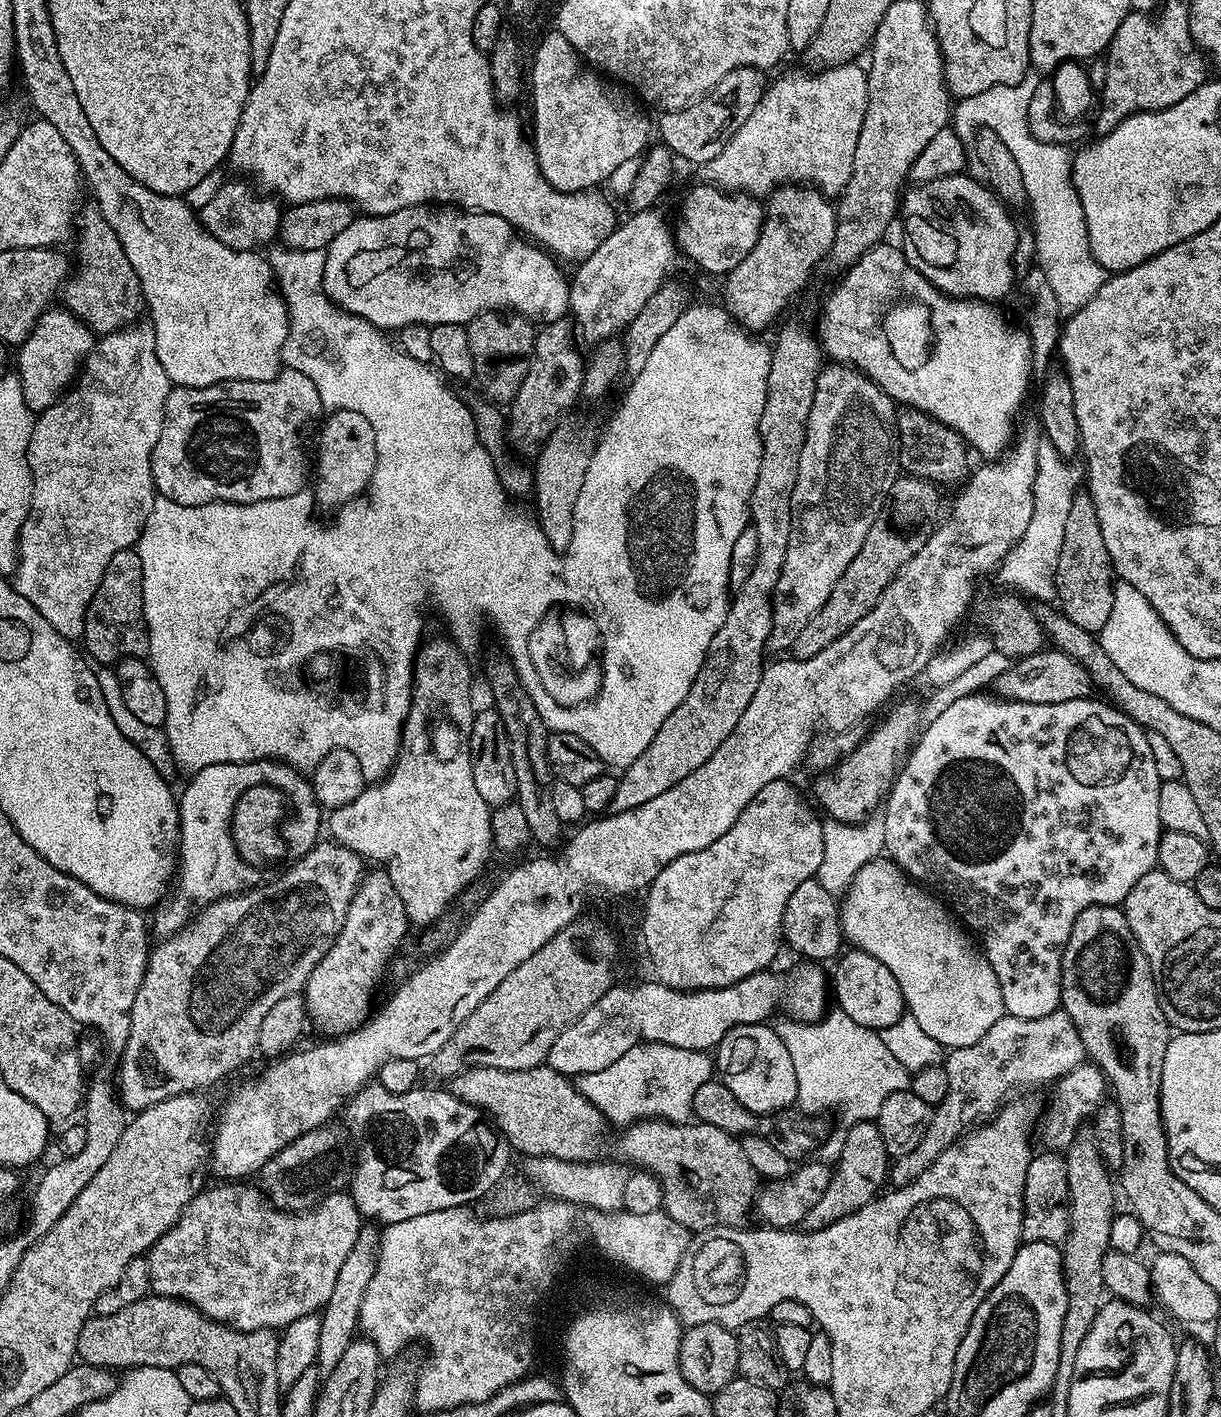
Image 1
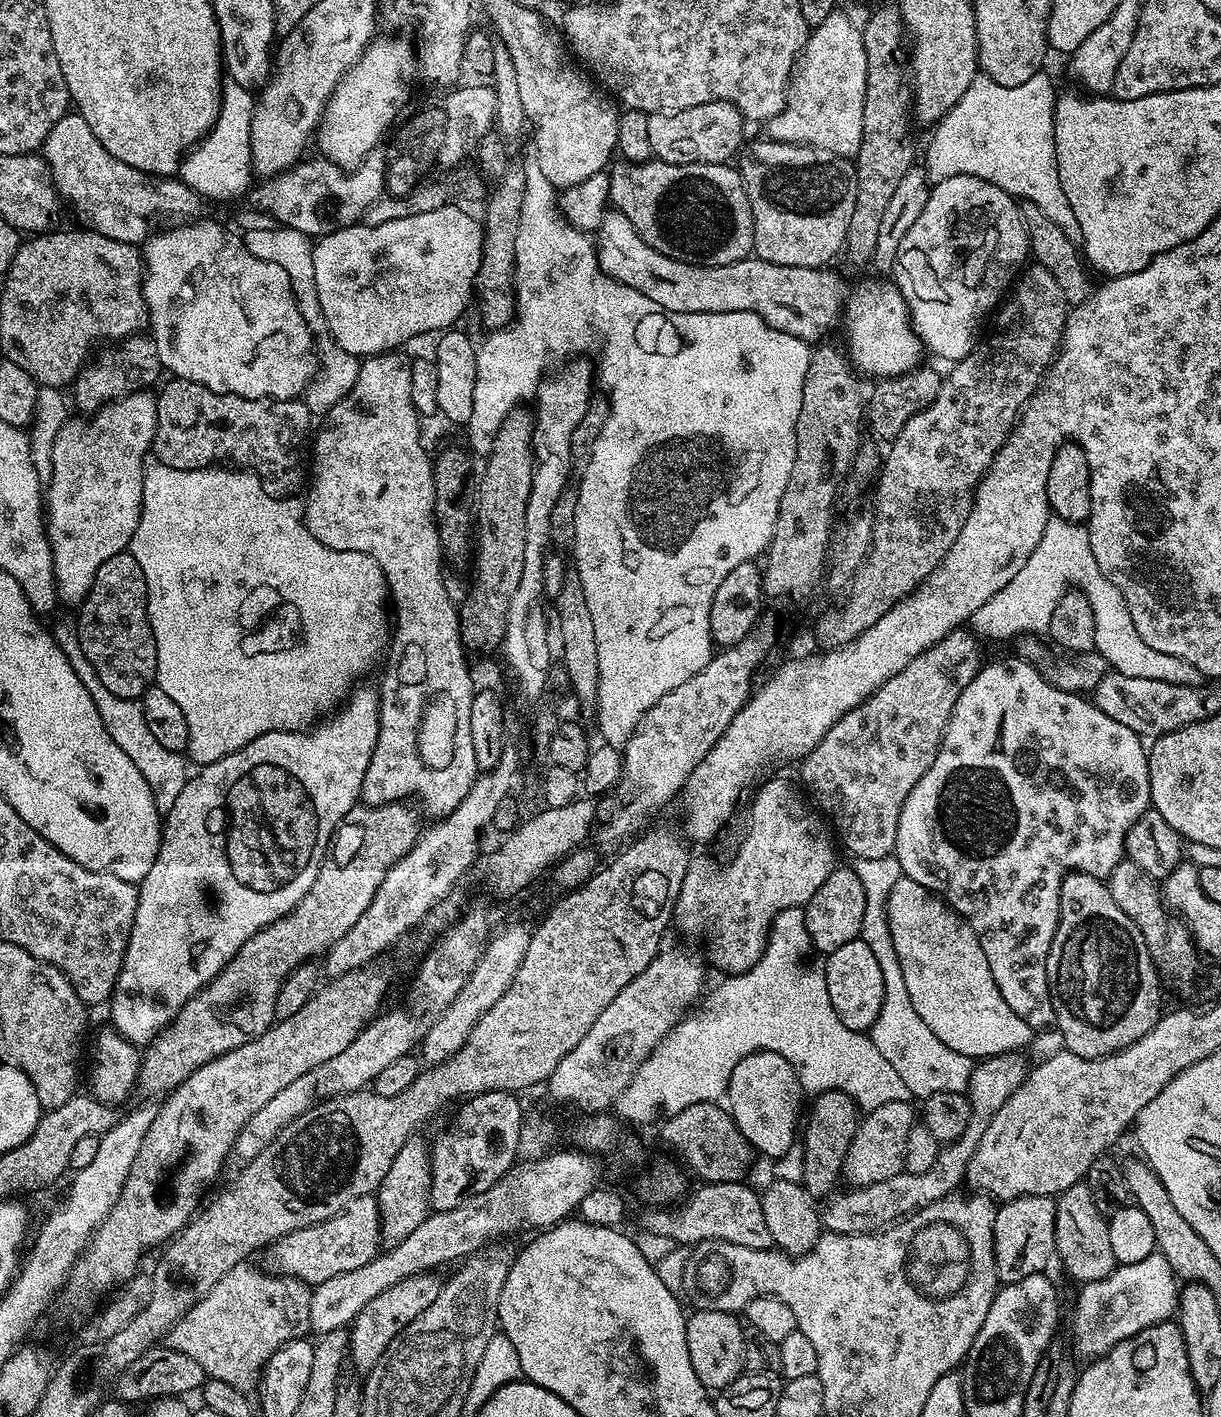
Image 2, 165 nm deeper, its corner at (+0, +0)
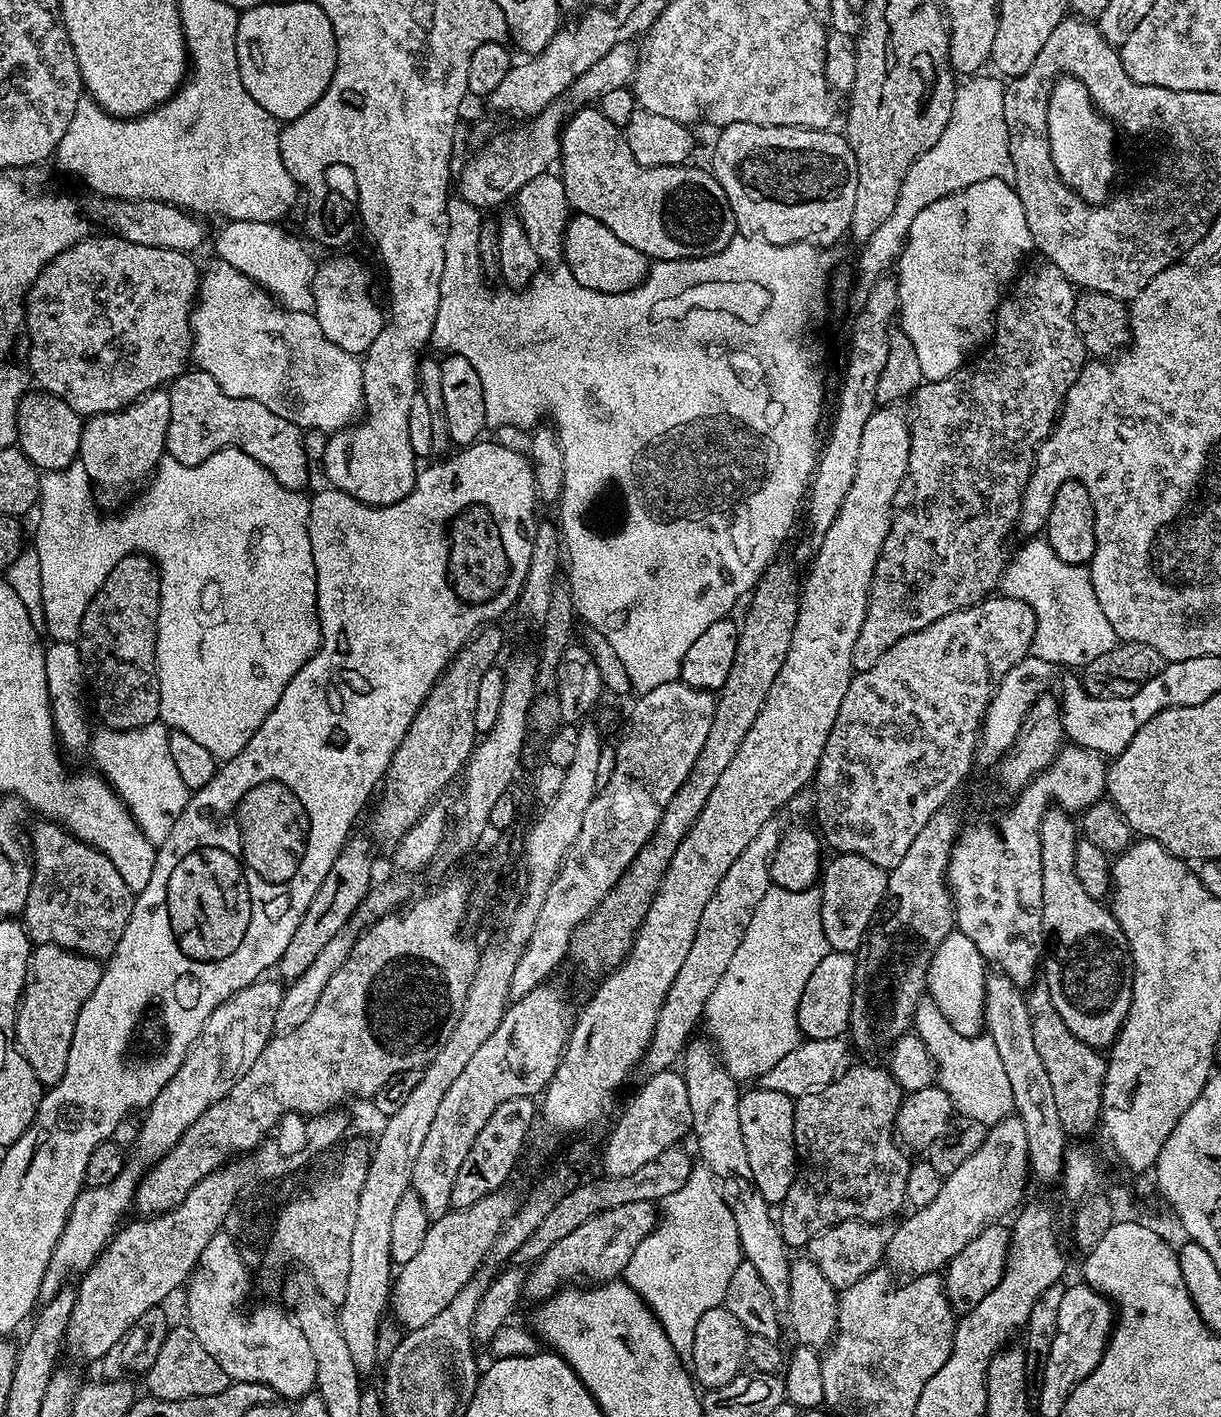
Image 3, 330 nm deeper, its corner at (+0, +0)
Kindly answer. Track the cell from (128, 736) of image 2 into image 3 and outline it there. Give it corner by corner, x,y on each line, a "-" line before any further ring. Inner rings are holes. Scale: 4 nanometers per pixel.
163,722
134,730
100,726
93,731
90,745
90,756
96,759
99,775
120,795
142,834
146,834
146,838
157,846
170,838
170,830
174,830
178,814
186,810
190,795
190,789
174,767
174,758
170,758
169,731
168,725

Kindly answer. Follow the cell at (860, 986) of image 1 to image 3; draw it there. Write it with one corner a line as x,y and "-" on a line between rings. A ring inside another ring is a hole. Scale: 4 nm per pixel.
828,951
806,982
806,990
802,990
802,998
798,1002
796,1017
801,1037
809,1040
841,1038
849,1031
855,974
856,957
853,953

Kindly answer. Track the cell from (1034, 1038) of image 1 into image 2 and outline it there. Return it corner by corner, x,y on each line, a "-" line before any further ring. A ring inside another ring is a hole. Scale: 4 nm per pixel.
1019,1051
1003,1052
997,1056
981,1059
973,1067
966,1093
972,1107
970,1122
957,1140
952,1140
941,1147
934,1166
930,1166
926,1174
910,1174
902,1171
894,1178
886,1178
886,1182
856,1186
851,1190
844,1190
848,1191
844,1193
841,1191
831,1201
833,1204
828,1209
823,1209
823,1227
827,1231
847,1236
861,1236
863,1232
879,1232
888,1225
912,1215
919,1208
930,1206
942,1197
955,1193
959,1189
956,1187
960,1183
962,1185
965,1183
970,1158
974,1158
974,1150
978,1150
978,1142
982,1142
982,1134
986,1134
990,1118
994,1118
994,1114
1002,1110
1006,1098
1010,1098
1010,1094
1014,1094
1014,1090
1018,1090
1018,1086
1022,1086
1022,1082
1028,1077
1030,1064
1020,1056
1023,1055

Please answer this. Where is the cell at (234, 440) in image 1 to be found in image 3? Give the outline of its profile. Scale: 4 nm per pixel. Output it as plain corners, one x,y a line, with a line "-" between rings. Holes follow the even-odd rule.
186,370
167,389
170,398
170,426
164,447
167,455
180,464
201,464
210,454
223,448
238,448
278,478
282,486
293,490
307,489
308,456
304,453
305,433
294,422
266,410
262,402
250,398
227,396
199,370

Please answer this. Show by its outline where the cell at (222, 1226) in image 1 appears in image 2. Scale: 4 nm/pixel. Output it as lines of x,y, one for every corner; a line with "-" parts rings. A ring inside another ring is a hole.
370,1195
354,1198
351,1206
337,1216
278,1238
268,1245
263,1256
268,1263
267,1271
277,1276
294,1276
303,1284
315,1286
326,1282
326,1278
334,1278
334,1274
346,1274
346,1270
366,1266
381,1248
380,1207
375,1195

